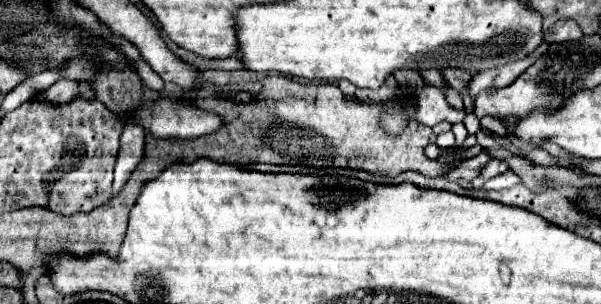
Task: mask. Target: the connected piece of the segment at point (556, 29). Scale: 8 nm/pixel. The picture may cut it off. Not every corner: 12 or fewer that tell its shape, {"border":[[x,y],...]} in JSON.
{"border":[[558,20],[542,32],[546,44],[580,40],[584,32],[574,20]]}

